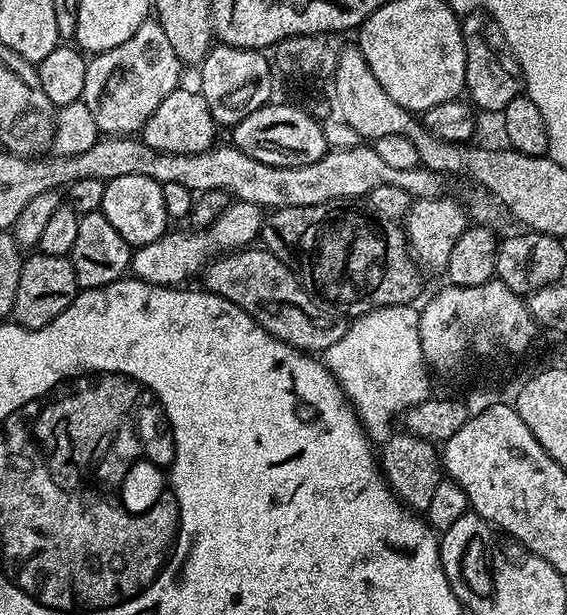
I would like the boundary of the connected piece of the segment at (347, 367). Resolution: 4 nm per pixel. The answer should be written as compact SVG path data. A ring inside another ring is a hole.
M416 304L373 309L356 318L350 324L347 335L343 335L343 339L337 340L336 343L331 343L331 347L327 347L324 351L325 366L329 368L333 378L341 384L349 404L356 409L357 419L368 433L370 442L383 443L387 440L395 429L391 423L393 415L404 414L406 409L430 396L429 381L424 373L427 365L419 339L420 318L421 314Z

